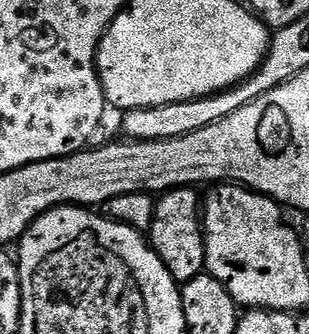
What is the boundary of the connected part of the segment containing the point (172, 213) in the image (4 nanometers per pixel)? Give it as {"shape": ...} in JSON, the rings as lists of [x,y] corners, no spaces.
{"shape":[[[195,187],[173,188],[156,200],[154,222],[150,229],[152,248],[162,258],[166,270],[177,284],[184,285],[205,271],[206,246],[204,245],[204,225],[202,223],[202,196]]]}

